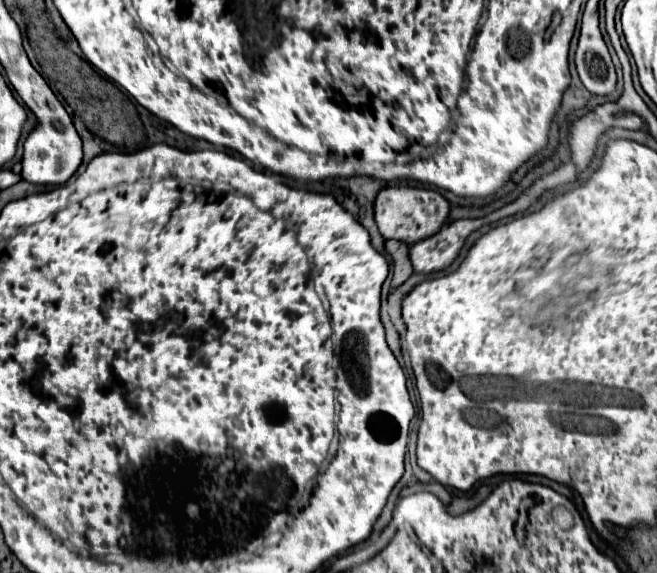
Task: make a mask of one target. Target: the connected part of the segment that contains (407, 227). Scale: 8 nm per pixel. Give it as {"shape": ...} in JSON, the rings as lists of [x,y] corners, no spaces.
{"shape":[[[386,186],[378,192],[374,202],[374,214],[380,234],[390,240],[400,240],[406,244],[414,244],[422,238],[436,234],[442,224],[448,220],[448,200],[430,188],[416,188],[416,186]]]}

